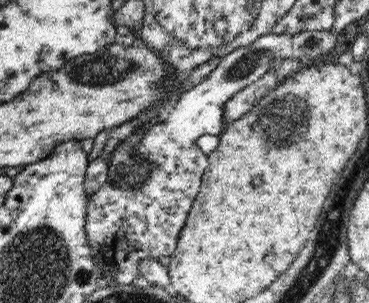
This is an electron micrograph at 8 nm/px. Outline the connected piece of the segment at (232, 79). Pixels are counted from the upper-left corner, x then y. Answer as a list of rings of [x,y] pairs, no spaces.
[[[333,29],[318,31],[302,30],[292,35],[289,35],[289,33],[279,33],[275,35],[275,33],[273,32],[269,34],[264,34],[263,36],[260,36],[257,41],[248,44],[247,46],[232,50],[228,55],[225,55],[223,58],[221,58],[220,63],[206,79],[204,79],[199,84],[193,86],[191,89],[181,93],[177,101],[176,107],[168,114],[167,118],[163,120],[163,122],[159,122],[157,125],[154,125],[149,131],[145,132],[145,134],[143,134],[141,138],[137,139],[135,141],[135,146],[133,146],[133,150],[131,150],[131,153],[133,153],[133,159],[143,159],[143,161],[149,161],[149,165],[151,165],[151,170],[149,170],[149,172],[146,172],[147,178],[145,178],[145,180],[143,180],[143,182],[141,182],[141,184],[139,184],[137,188],[133,188],[133,190],[125,190],[124,188],[118,186],[118,182],[114,182],[113,180],[113,182],[107,182],[104,187],[98,190],[94,195],[87,196],[87,220],[85,220],[85,235],[87,235],[87,239],[89,239],[89,247],[91,247],[91,257],[93,257],[93,262],[95,262],[94,254],[100,252],[100,254],[102,254],[102,258],[104,258],[104,262],[106,263],[106,268],[110,269],[110,272],[114,274],[114,278],[116,278],[118,283],[121,285],[128,285],[132,284],[133,280],[135,280],[135,278],[137,278],[137,276],[139,275],[139,261],[142,261],[143,259],[158,259],[161,256],[171,256],[173,254],[173,251],[175,250],[178,241],[178,236],[180,235],[184,222],[187,220],[187,215],[191,210],[195,197],[200,191],[202,176],[204,170],[207,168],[208,165],[208,156],[205,155],[201,151],[201,149],[199,149],[199,147],[197,147],[197,145],[195,144],[197,138],[206,134],[217,136],[223,132],[223,111],[225,102],[227,102],[227,100],[229,100],[236,92],[243,90],[245,86],[249,86],[249,84],[251,84],[252,82],[259,80],[261,76],[265,76],[265,72],[267,72],[268,68],[274,66],[274,63],[272,62],[274,58],[298,58],[299,60],[302,60],[304,65],[309,65],[318,61],[321,56],[329,54],[329,52],[331,52],[331,50],[335,48],[335,44],[337,44],[337,32]]]

